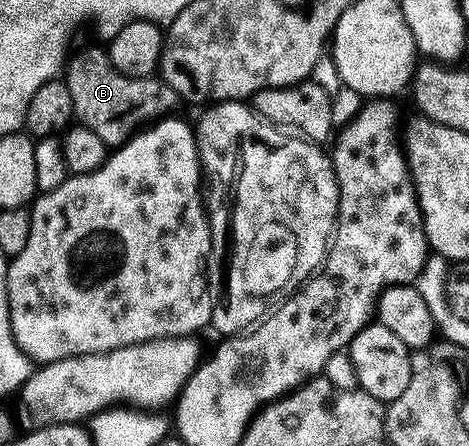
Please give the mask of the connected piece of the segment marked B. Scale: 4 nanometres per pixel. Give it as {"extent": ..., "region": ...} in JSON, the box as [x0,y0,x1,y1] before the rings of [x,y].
{"extent":[65,45,177,147],"region":[[[87,45],[84,49],[73,53],[70,54],[65,65],[65,80],[69,87],[69,95],[73,99],[74,120],[80,125],[87,125],[89,131],[93,131],[93,135],[99,136],[107,146],[118,147],[122,145],[144,123],[162,118],[174,110],[171,108],[174,107],[175,101],[177,102],[177,95],[173,91],[173,87],[169,87],[166,81],[158,76],[127,77],[113,67],[110,52],[104,46],[102,49],[99,45]]]}

